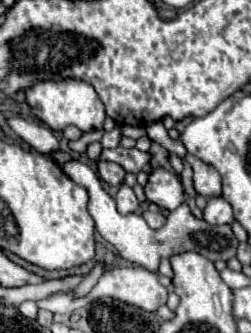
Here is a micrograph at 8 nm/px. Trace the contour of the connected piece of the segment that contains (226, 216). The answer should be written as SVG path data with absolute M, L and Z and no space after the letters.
M213 197L213 199L209 199L209 203L203 211L203 219L211 225L225 225L225 223L231 225L233 223L233 209L223 197Z

